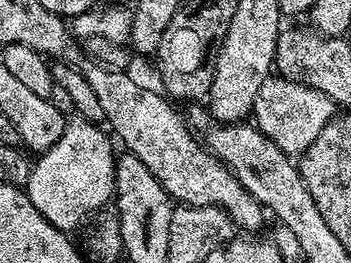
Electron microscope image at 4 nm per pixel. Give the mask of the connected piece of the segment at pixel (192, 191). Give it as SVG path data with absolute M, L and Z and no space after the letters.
M90 62L84 68L85 80L91 89L95 89L95 97L99 97L99 105L105 114L104 122L108 130L112 132L121 143L128 154L139 157L147 169L163 185L163 189L169 194L169 198L178 204L186 207L224 207L225 212L231 217L234 228L243 230L245 233L257 233L261 227L261 222L267 219L266 212L261 204L256 203L251 198L247 189L237 180L224 163L220 163L216 157L209 152L209 148L204 146L200 138L197 139L189 132L187 124L181 120L181 115L176 111L174 104L160 90L148 91L145 87L140 87L125 69L110 69L102 64Z

